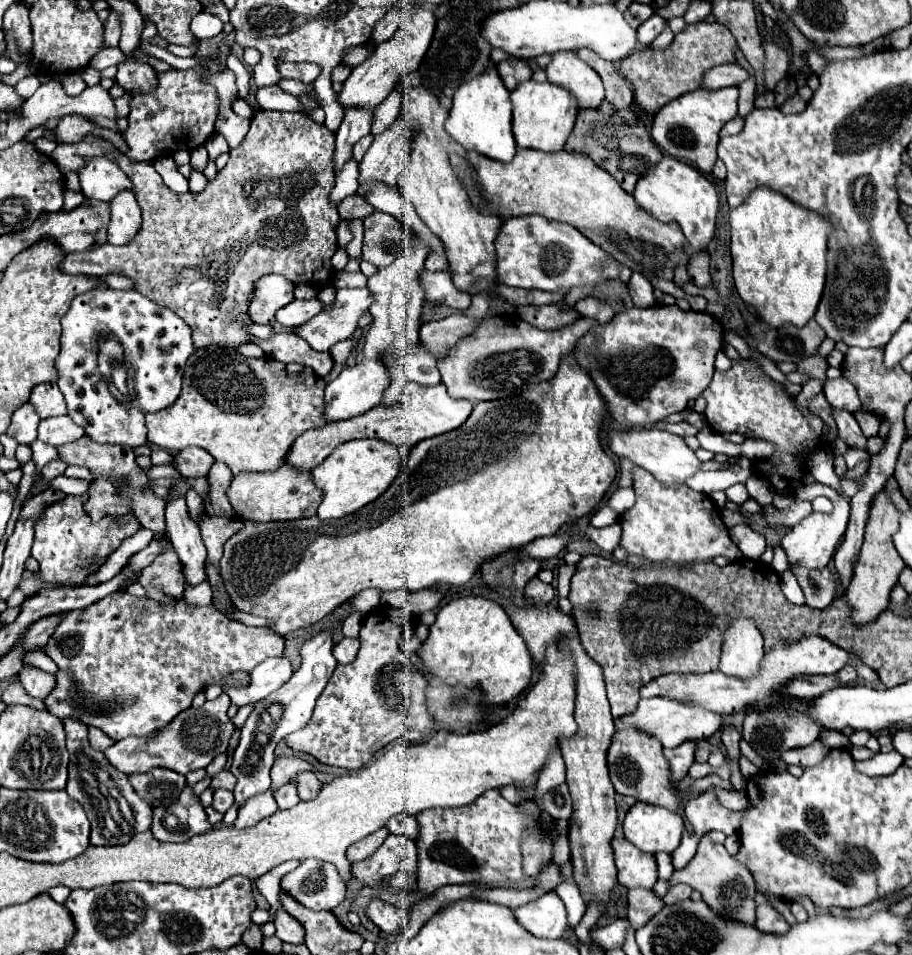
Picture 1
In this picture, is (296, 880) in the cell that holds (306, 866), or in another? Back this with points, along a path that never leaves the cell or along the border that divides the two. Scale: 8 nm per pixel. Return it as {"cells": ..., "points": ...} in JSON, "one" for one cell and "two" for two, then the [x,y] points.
{"cells":"one","points":[[301,873]]}

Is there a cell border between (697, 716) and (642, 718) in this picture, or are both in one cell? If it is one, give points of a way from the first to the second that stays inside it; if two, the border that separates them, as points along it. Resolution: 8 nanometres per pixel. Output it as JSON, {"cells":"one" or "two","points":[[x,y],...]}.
{"cells":"one","points":[[671,720]]}

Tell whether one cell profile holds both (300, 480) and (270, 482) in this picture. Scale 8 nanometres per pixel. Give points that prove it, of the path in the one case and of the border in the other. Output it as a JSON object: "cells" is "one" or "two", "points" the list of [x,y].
{"cells":"one","points":[[285,476]]}

